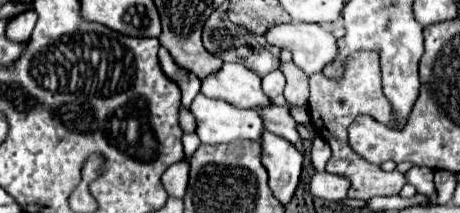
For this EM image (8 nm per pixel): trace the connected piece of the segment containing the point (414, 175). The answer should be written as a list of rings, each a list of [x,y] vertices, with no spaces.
[[[413,166],[407,171],[407,183],[411,183],[417,193],[423,193],[427,197],[435,197],[435,185],[433,185],[433,173],[425,167]]]

